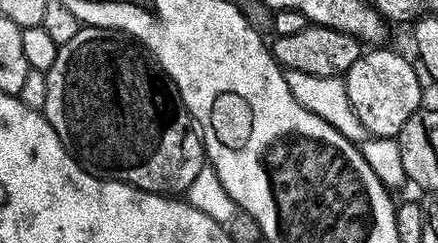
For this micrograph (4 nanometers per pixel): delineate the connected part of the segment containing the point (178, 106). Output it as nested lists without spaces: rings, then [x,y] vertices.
[[[81,27],[78,35],[74,35],[74,39],[70,39],[70,43],[59,46],[57,57],[46,72],[46,103],[42,112],[45,119],[50,123],[50,127],[54,127],[60,141],[81,165],[95,171],[105,179],[123,181],[125,185],[132,185],[134,188],[147,193],[159,193],[161,195],[183,194],[190,187],[190,183],[194,183],[198,171],[202,171],[202,167],[206,163],[204,139],[200,135],[200,127],[196,124],[196,120],[192,118],[192,112],[186,107],[176,82],[168,77],[168,72],[156,62],[156,58],[139,41],[129,37],[123,31]]]

